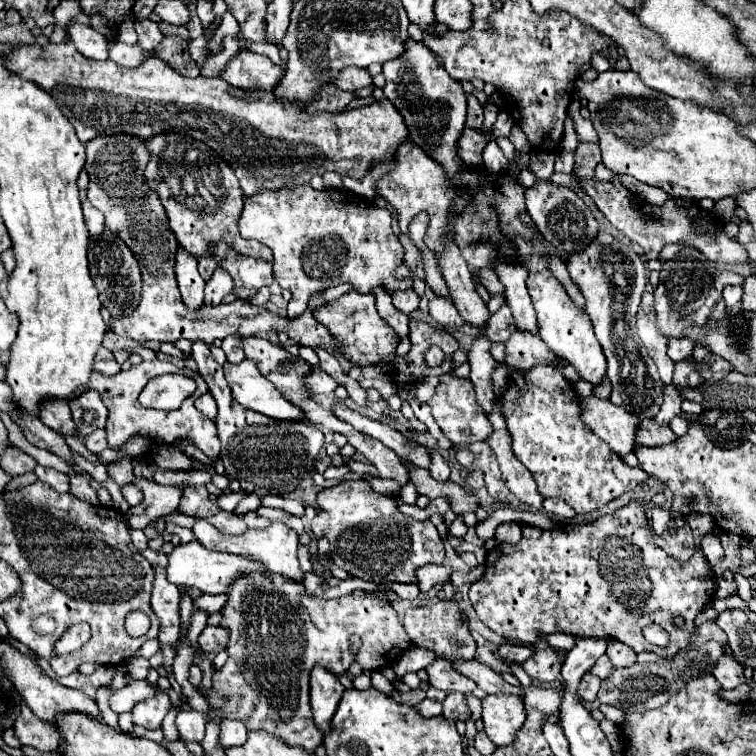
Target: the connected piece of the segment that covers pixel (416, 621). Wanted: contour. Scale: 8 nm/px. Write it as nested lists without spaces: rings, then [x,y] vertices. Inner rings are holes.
[[[444,599],[444,601],[430,603],[426,607],[408,609],[404,615],[404,627],[406,627],[406,633],[410,635],[410,639],[414,641],[414,645],[426,647],[442,659],[470,661],[476,657],[476,641],[468,631],[468,617],[456,601]]]

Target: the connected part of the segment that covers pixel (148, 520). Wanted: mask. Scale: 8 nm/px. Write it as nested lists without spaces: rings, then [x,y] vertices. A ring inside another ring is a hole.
[[[136,477],[134,483],[138,483],[138,487],[144,491],[144,501],[124,513],[124,519],[132,529],[142,531],[150,525],[158,525],[166,515],[176,511],[182,497],[178,487],[156,485],[152,479],[142,477]]]

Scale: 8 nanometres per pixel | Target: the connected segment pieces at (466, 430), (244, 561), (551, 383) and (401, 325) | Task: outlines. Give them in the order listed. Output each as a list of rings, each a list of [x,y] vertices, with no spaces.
[[[442,375],[440,385],[436,387],[436,393],[428,401],[428,405],[432,407],[434,421],[438,423],[442,433],[454,445],[470,445],[476,441],[484,441],[484,439],[488,439],[488,435],[492,431],[492,423],[488,421],[486,411],[482,411],[480,403],[476,401],[474,387],[472,387],[470,379],[458,379],[452,375]]]
[[[198,541],[188,543],[188,545],[178,545],[168,555],[168,569],[166,569],[166,575],[172,583],[186,585],[186,587],[196,587],[202,593],[212,593],[212,595],[226,593],[236,579],[246,577],[246,575],[254,575],[254,573],[260,573],[260,575],[268,573],[262,561],[256,561],[256,559],[250,559],[250,557],[244,557],[244,555],[212,551],[212,549],[206,549]]]
[[[534,367],[530,371],[516,371],[508,377],[508,389],[504,393],[504,407],[502,407],[508,423],[508,431],[512,433],[512,449],[516,457],[524,463],[524,467],[534,475],[538,483],[538,491],[544,497],[562,497],[576,513],[584,515],[590,513],[604,503],[612,501],[632,491],[634,487],[648,481],[648,473],[640,467],[626,465],[612,449],[598,439],[584,423],[580,423],[580,407],[576,393],[554,367]]]
[[[378,291],[376,299],[378,299],[378,315],[396,331],[396,337],[400,341],[408,337],[408,317],[396,311],[396,307],[392,307],[392,295],[386,295],[386,291]]]

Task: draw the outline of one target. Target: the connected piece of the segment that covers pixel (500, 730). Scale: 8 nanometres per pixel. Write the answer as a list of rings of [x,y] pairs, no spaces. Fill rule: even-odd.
[[[486,695],[482,699],[482,721],[488,739],[496,747],[506,747],[522,729],[526,711],[522,701],[512,695]]]

